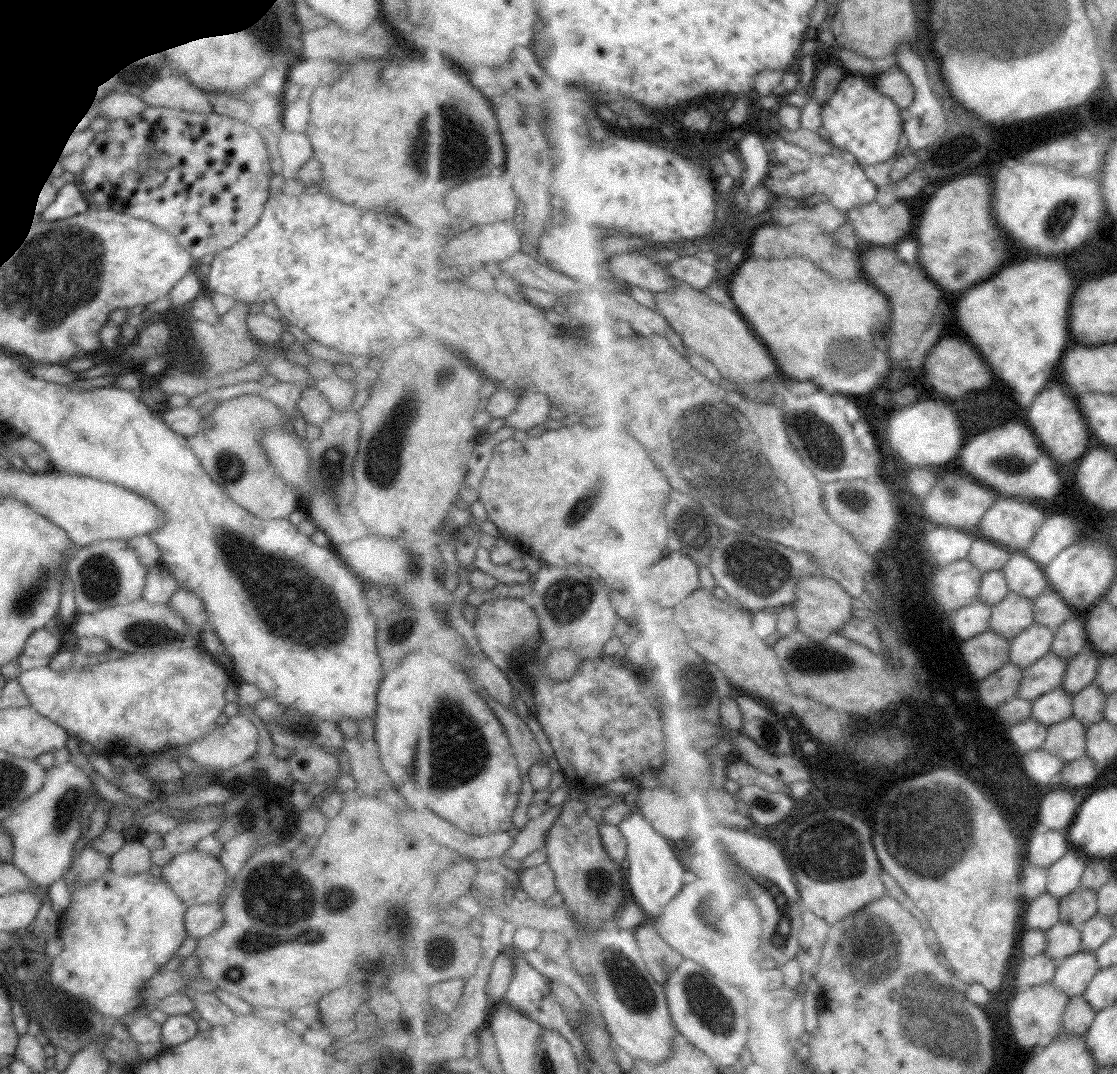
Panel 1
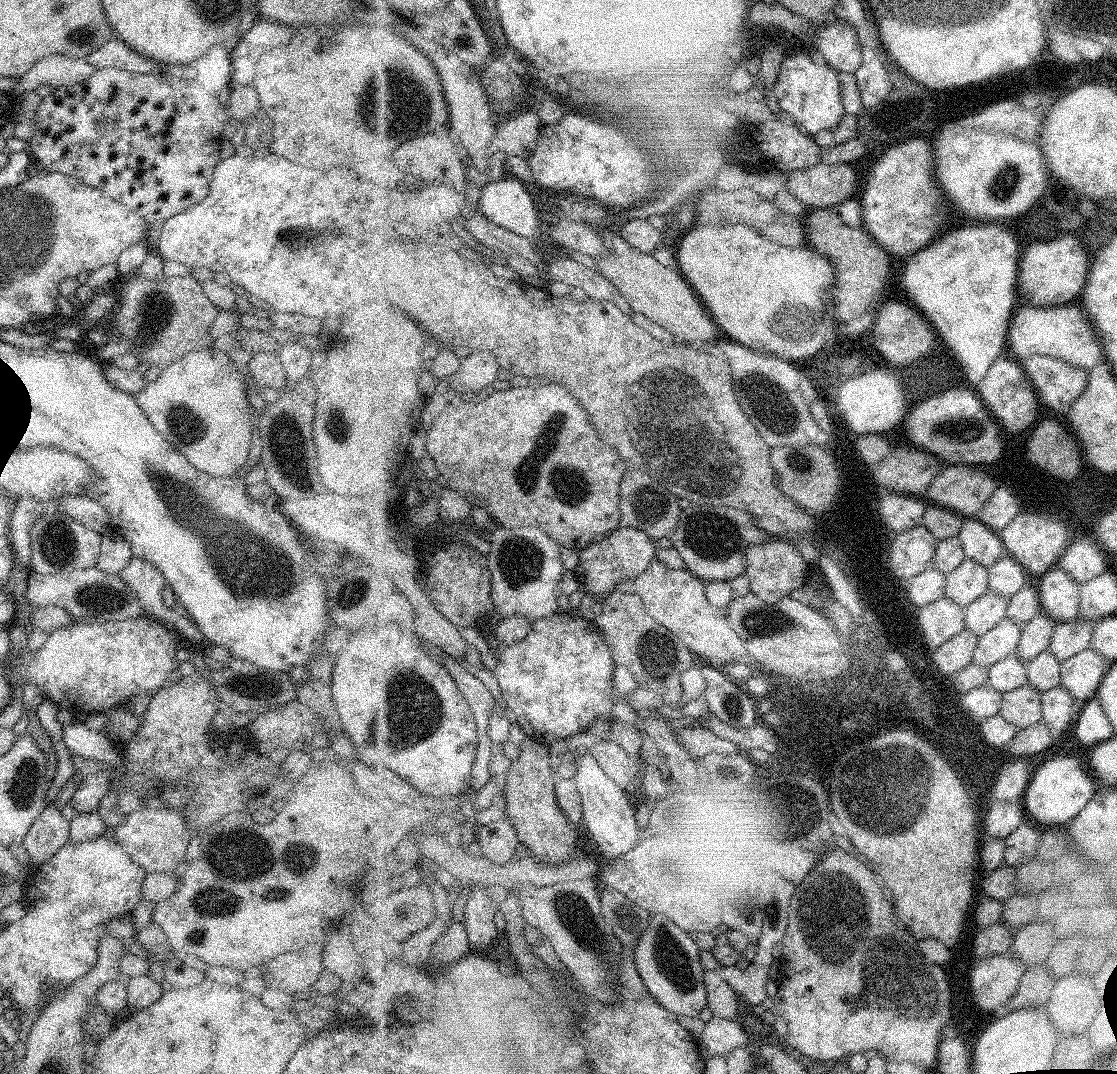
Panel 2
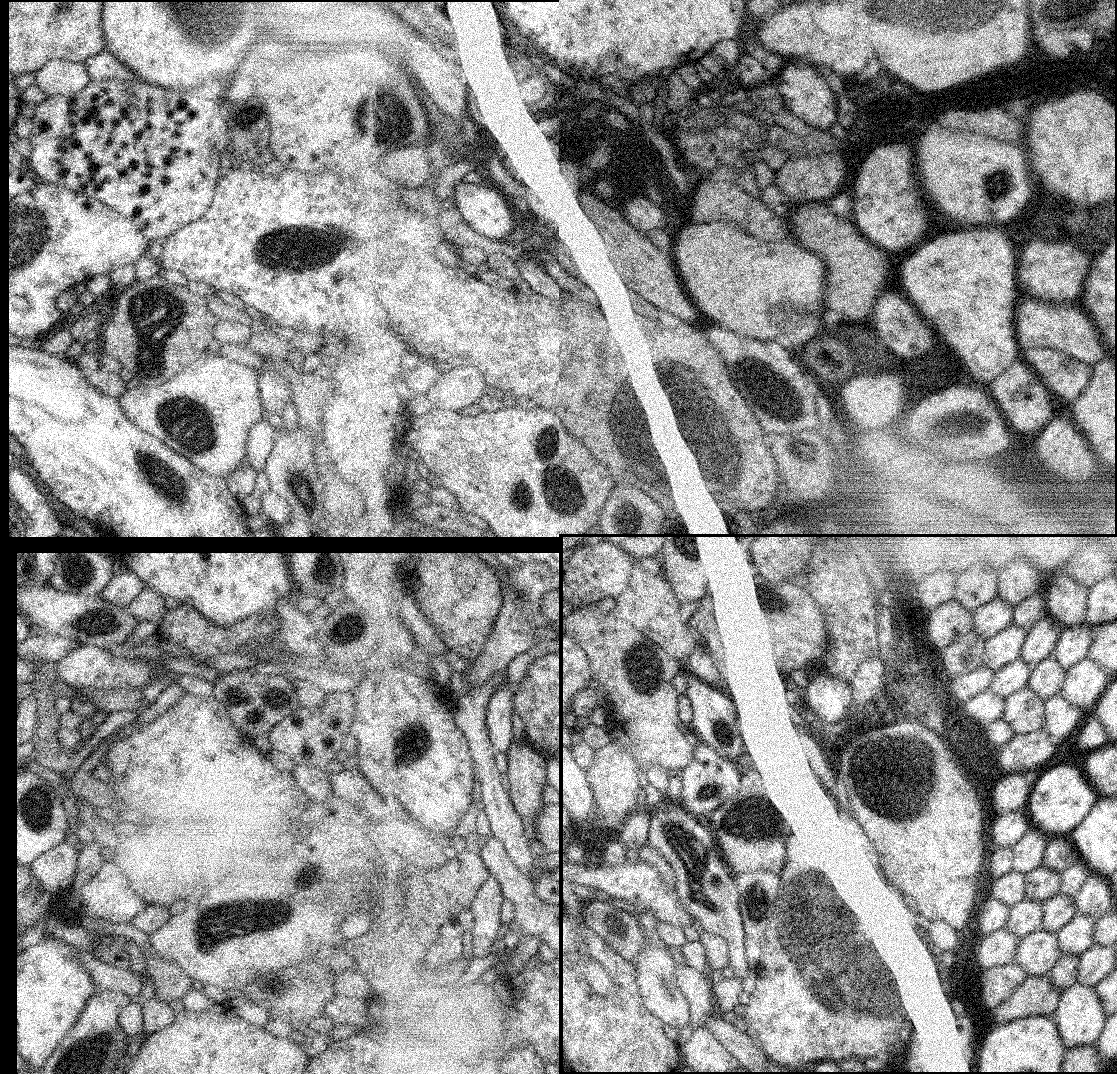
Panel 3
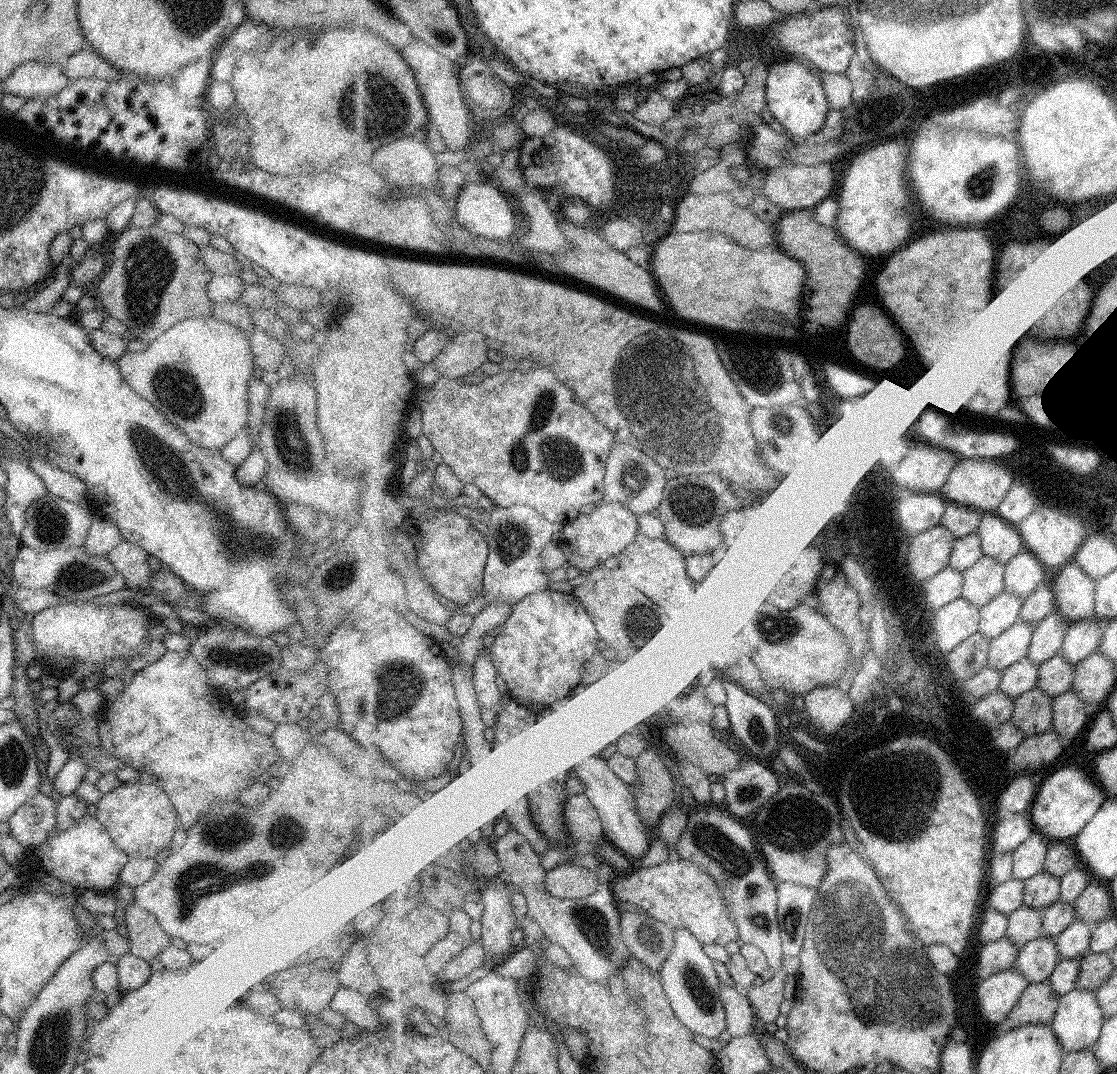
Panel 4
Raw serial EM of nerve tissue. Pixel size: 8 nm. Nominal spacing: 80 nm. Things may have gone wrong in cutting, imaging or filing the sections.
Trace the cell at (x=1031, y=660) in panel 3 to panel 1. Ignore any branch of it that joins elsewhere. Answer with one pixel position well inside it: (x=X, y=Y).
(x=1082, y=672)

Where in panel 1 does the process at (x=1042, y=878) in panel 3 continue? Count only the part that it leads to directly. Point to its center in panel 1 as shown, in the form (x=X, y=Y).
(x=1079, y=908)

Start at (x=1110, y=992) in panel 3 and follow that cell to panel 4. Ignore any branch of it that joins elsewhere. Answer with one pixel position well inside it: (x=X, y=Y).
(x=1114, y=996)

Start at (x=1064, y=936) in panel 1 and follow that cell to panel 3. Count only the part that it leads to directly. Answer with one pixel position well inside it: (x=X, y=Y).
(x=1027, y=917)

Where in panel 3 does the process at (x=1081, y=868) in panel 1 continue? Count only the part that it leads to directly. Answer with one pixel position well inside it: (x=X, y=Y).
(x=1030, y=854)

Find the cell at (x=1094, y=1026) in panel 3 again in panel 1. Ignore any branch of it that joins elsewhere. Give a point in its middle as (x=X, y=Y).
(x=1114, y=1036)

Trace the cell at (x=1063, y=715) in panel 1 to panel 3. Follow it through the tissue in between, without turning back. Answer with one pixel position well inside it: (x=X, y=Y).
(x=1012, y=679)

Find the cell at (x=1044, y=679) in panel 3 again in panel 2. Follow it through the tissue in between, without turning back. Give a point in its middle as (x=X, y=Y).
(x=1045, y=674)

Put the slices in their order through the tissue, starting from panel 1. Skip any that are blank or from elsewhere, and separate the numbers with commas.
1, 2, 4, 3

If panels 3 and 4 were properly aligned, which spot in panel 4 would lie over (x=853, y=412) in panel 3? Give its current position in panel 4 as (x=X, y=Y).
(x=829, y=381)

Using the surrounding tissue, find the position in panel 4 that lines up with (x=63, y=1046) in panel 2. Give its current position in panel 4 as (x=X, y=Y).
(x=49, y=1027)

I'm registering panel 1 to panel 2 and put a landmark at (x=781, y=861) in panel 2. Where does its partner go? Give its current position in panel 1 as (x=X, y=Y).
(x=818, y=896)

